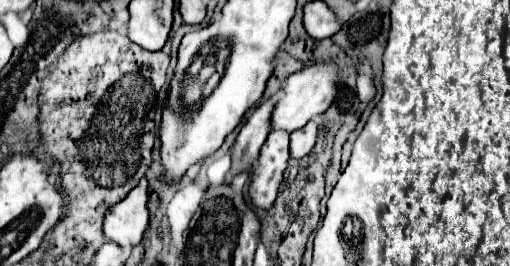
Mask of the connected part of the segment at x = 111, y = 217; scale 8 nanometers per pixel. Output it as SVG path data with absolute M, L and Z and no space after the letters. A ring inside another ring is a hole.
M148 181L140 183L116 205L112 205L104 217L104 235L108 241L120 247L134 247L142 241L142 235L148 227Z

